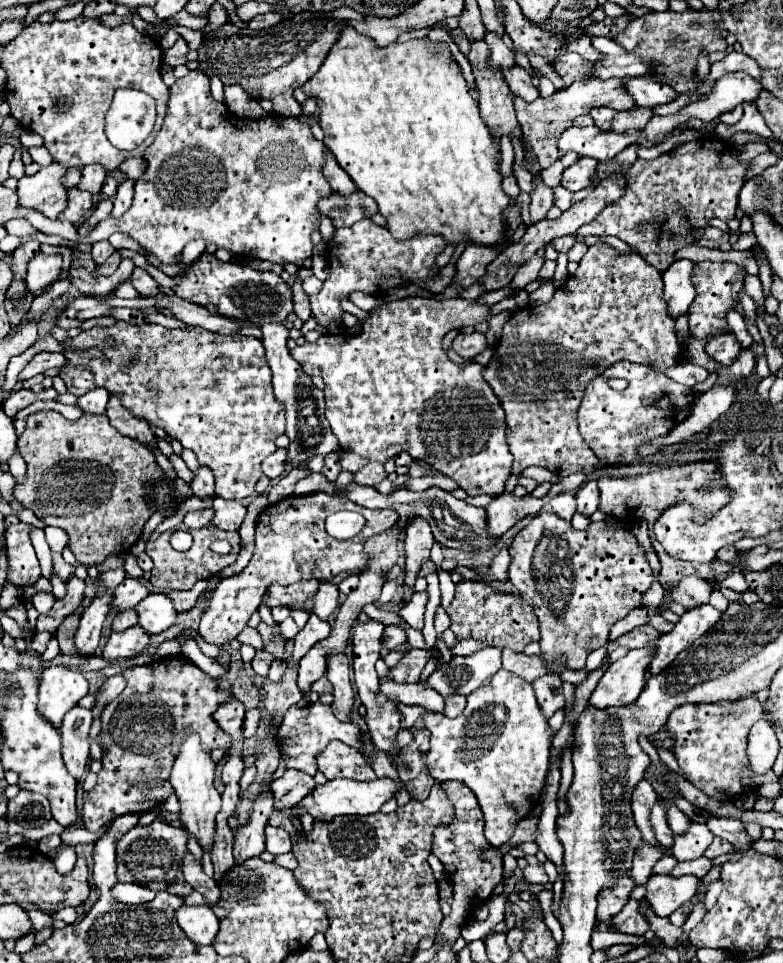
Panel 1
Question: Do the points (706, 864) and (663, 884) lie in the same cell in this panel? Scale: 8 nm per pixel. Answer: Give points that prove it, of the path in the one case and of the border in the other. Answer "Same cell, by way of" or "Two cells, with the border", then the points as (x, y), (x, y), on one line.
Two cells, with the border (670, 874), (674, 877), (681, 877), (682, 875), (695, 875), (700, 880)

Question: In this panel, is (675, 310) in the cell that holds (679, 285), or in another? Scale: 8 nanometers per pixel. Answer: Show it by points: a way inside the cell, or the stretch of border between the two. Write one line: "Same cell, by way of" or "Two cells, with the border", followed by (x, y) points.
Same cell, by way of (679, 298)

